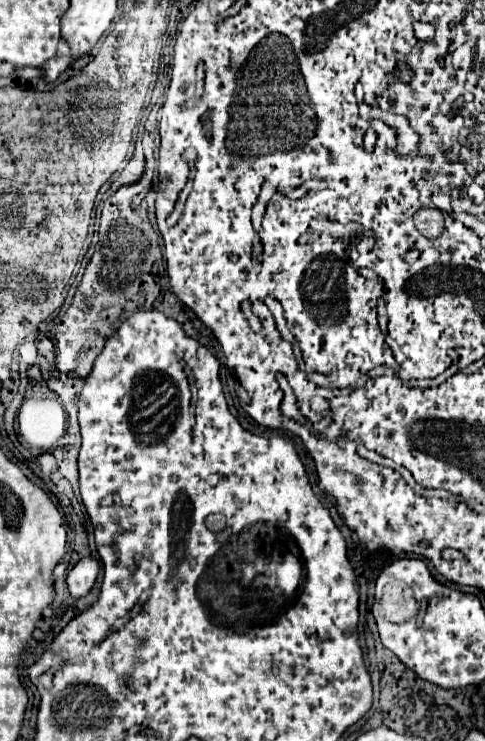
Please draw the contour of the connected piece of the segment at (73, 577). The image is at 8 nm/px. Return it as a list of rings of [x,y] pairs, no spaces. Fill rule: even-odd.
[[[83,557],[67,575],[67,585],[69,585],[69,593],[73,599],[81,599],[85,597],[91,587],[95,585],[99,575],[99,563],[93,557]]]

